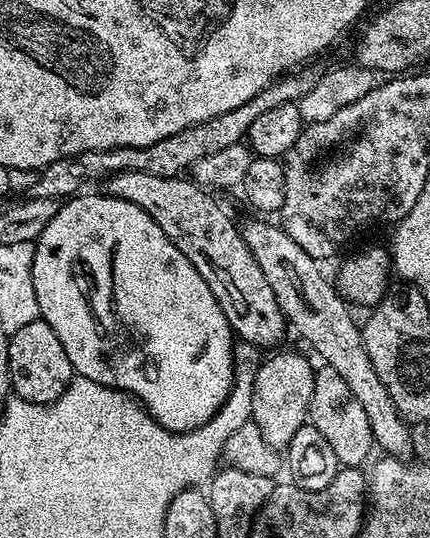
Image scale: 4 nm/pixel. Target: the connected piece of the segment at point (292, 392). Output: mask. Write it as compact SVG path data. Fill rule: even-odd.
M281 349L263 359L254 376L254 400L252 401L252 420L258 424L258 432L266 444L275 450L283 451L294 440L294 432L302 428L308 421L310 396L314 396L314 376L316 370L300 354L292 350Z

